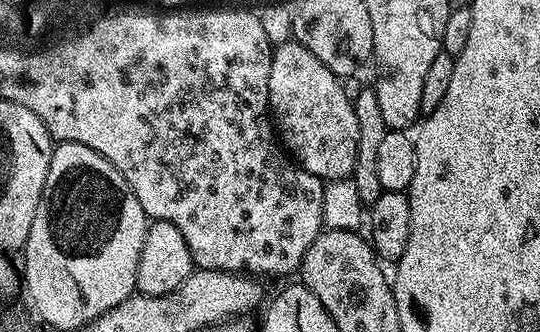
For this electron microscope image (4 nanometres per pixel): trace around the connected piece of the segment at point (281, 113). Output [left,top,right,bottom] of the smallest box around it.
[269,40,359,183]

